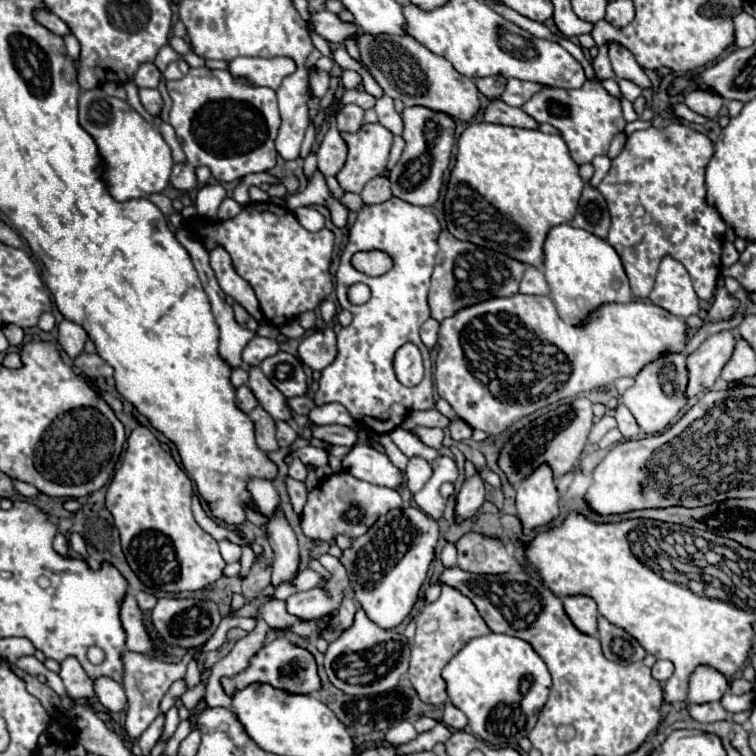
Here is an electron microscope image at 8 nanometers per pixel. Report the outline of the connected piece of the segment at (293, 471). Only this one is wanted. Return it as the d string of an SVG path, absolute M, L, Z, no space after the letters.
M293 459L293 463L289 465L289 477L293 477L293 479L297 479L297 481L305 481L305 477L307 477L307 467L299 461L299 459Z

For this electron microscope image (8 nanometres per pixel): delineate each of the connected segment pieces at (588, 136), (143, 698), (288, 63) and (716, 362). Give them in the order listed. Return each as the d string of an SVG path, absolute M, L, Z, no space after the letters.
M585 81L579 89L559 89L559 87L543 87L537 91L521 109L531 115L537 123L549 123L561 131L565 139L571 159L577 165L591 163L597 155L607 155L611 139L625 129L625 119L621 111L621 101L609 95L599 83Z
M193 647L189 649L182 659L181 663L161 663L157 659L153 659L151 655L143 655L143 653L135 653L125 649L121 653L121 661L123 661L123 689L127 693L127 701L129 701L129 709L127 709L127 721L125 721L125 735L129 737L129 741L137 741L141 737L141 733L155 721L155 717L159 715L159 701L163 699L163 695L167 693L167 689L185 675L185 669L192 660L193 654L202 648Z
M237 57L229 63L229 71L237 77L247 77L253 85L277 89L285 77L295 73L297 65L289 57Z
M721 331L717 335L709 335L701 343L701 347L687 357L685 361L689 371L687 405L691 405L701 391L713 387L723 365L729 361L733 349L735 349L735 333Z

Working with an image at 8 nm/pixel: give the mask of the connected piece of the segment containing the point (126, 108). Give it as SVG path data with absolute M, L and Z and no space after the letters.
M89 89L79 95L79 125L95 139L105 163L105 181L117 201L149 197L169 185L173 167L171 149L163 135L145 121L127 101L109 97L103 89Z

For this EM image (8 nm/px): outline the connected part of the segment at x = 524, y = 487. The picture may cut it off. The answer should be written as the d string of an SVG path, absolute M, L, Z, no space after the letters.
M539 465L529 477L519 483L517 489L517 515L523 521L525 533L535 527L547 525L559 515L557 507L557 487L553 469L549 465Z

